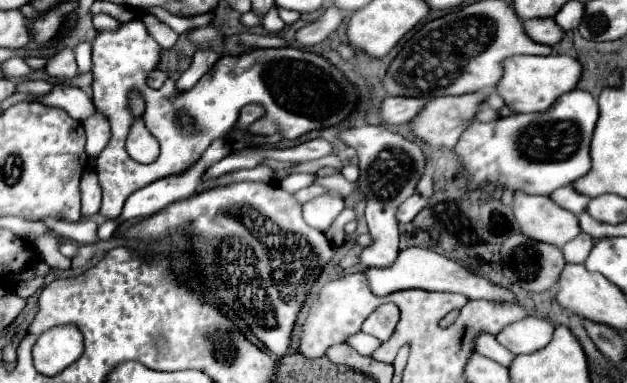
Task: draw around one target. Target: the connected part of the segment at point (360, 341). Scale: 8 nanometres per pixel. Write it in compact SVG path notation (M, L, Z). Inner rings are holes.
M363 332L351 336L347 340L347 344L351 344L363 356L371 356L371 352L375 352L381 346L381 342L375 336L369 336L369 334L363 334Z

